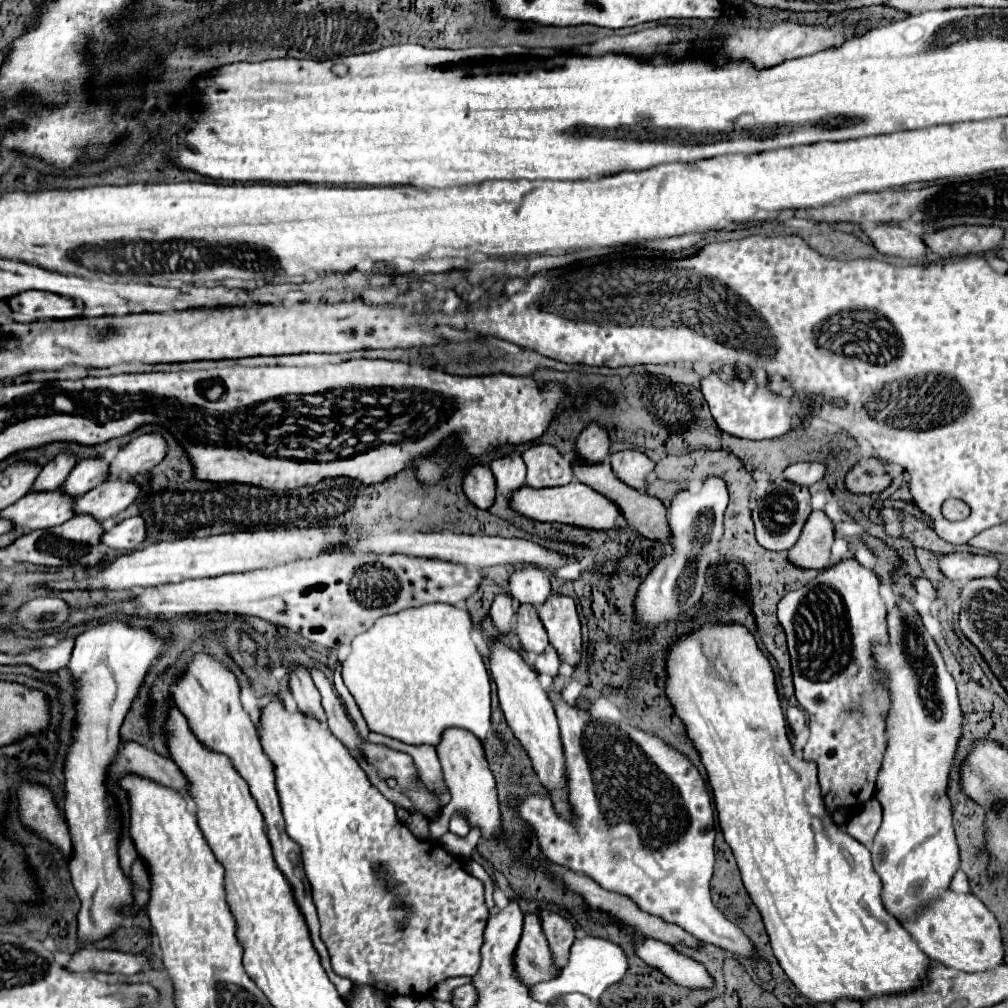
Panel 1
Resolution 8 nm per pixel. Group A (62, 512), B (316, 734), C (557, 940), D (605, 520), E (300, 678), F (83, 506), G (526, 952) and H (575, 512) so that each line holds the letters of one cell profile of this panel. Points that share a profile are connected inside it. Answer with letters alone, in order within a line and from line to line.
A
B
C
D H
E
F
G

